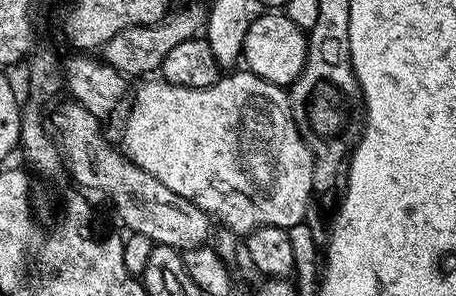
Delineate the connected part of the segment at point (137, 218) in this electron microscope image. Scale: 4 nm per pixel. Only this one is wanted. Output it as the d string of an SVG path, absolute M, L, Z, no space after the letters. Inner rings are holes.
M65 97L62 103L47 111L47 126L53 142L61 152L63 167L73 174L73 179L86 192L98 191L113 202L117 215L130 228L134 235L142 235L154 245L188 249L200 247L209 235L211 217L199 205L171 193L163 181L151 173L139 169L132 159L128 159L116 146L105 140L101 132L102 120L89 112L82 103L72 97ZM89 190L89 191L88 191Z

